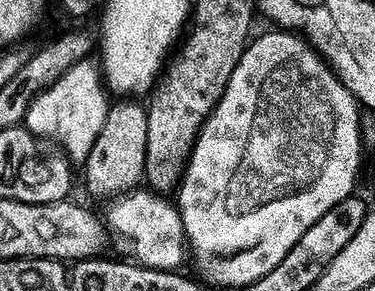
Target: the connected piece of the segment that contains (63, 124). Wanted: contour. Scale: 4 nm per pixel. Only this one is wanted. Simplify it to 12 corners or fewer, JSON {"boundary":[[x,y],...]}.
{"boundary":[[97,63],[29,103],[25,129],[86,162],[108,119]]}

